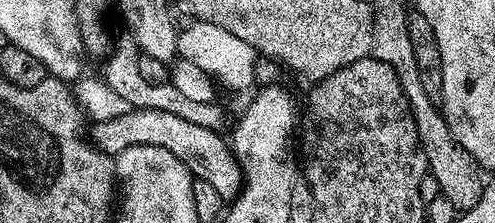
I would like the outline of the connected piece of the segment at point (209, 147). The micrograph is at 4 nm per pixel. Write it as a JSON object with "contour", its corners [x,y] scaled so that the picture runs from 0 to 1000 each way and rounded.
{"contour":[[[269,484],[267,502],[246,525],[222,529],[220,543],[198,543],[182,592],[184,623],[196,664],[220,691],[255,673],[263,655],[327,655],[352,691],[388,776],[398,812],[412,812],[432,834],[453,906],[467,906],[485,865],[493,816],[493,767],[487,762],[469,650],[432,574],[400,565],[392,547],[376,547],[376,529],[360,529],[360,511],[335,511],[331,493],[301,484]]]}

